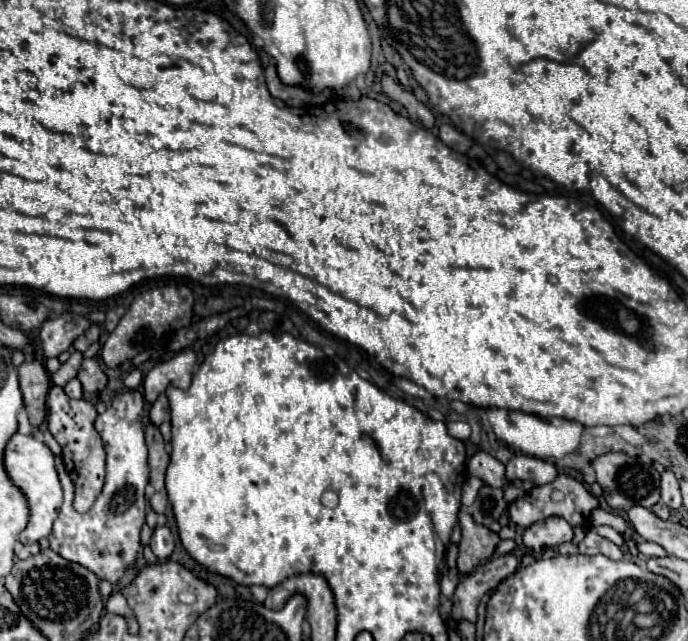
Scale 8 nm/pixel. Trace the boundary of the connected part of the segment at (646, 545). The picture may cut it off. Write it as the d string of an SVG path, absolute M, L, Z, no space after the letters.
M639 542L637 548L639 548L641 554L645 554L645 556L649 556L649 558L653 558L653 556L657 556L657 558L667 556L667 552L665 552L659 544L655 544L655 542Z

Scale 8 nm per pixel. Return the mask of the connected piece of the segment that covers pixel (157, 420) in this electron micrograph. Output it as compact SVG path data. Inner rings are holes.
M165 393L160 394L152 404L149 417L156 426L160 426L163 422L170 421L170 406Z

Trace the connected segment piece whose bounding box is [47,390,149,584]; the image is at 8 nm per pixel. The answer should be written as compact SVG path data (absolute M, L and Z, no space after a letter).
M129 390L125 394L115 396L111 406L97 416L95 428L101 434L107 450L107 476L101 494L85 514L73 510L71 506L73 482L65 472L63 460L55 456L55 466L65 492L65 500L53 524L53 530L47 536L51 550L61 554L69 562L77 562L89 568L99 578L105 578L111 584L115 584L123 576L125 568L135 562L137 552L141 548L139 532L145 522L145 486L149 482L147 446L145 446L143 422L141 422L143 406L145 402L143 396L139 396L139 390Z

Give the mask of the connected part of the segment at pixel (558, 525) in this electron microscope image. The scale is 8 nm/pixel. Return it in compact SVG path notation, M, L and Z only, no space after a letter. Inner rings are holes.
M549 516L541 522L531 524L523 534L523 544L535 552L555 548L573 538L573 528L561 516Z

